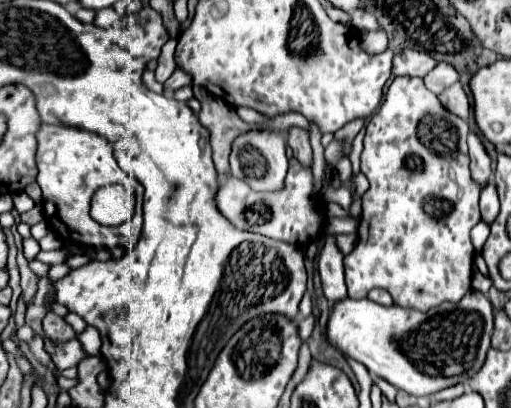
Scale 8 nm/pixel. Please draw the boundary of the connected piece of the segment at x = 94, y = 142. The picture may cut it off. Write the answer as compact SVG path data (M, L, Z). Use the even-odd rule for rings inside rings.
M42 125L38 131L38 185L42 189L42 209L48 225L66 243L82 243L90 247L124 247L130 251L142 233L142 191L136 179L130 179L116 163L110 143L90 131L64 127L64 125ZM112 183L122 183L136 193L134 217L120 227L102 227L90 217L90 201L96 189Z

